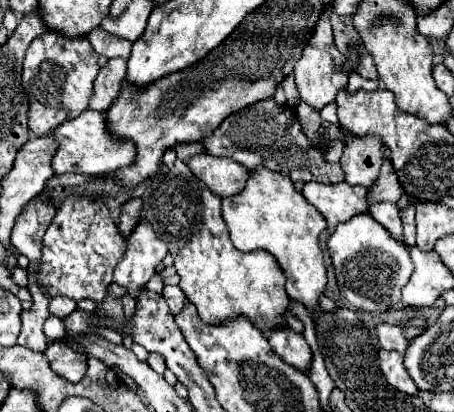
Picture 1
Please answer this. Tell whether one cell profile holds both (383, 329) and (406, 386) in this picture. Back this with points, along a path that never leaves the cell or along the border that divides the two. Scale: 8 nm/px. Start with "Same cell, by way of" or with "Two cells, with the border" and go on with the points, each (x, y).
Two cells, with the border (381, 349), (396, 351), (403, 355)

